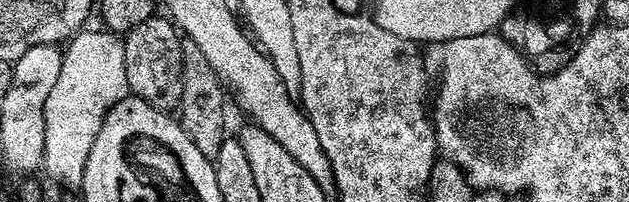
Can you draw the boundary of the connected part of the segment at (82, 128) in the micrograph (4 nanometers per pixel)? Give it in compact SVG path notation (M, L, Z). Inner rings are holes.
M82 30L64 45L59 79L51 94L47 94L43 172L61 184L80 185L87 154L95 146L95 134L99 134L107 110L130 95L122 37L100 31Z

